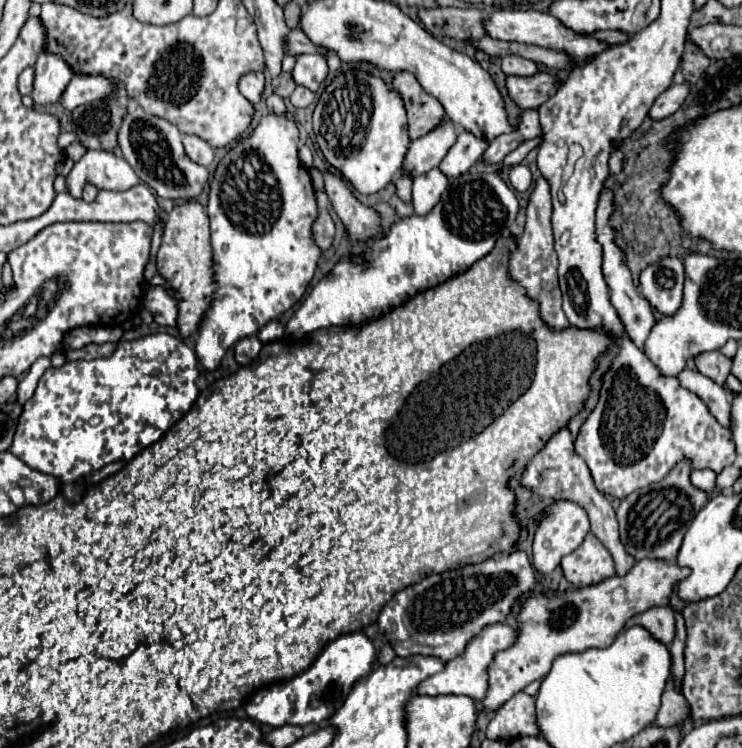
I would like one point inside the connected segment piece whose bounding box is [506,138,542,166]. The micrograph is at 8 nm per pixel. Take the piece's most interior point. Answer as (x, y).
(521, 152)

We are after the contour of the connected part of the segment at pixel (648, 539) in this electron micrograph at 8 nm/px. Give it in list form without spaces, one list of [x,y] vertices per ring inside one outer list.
[[[684,458],[660,482],[644,486],[620,502],[620,508],[616,510],[620,522],[620,540],[636,560],[676,560],[686,530],[708,500],[706,492],[690,484],[690,470],[692,462],[690,458]]]

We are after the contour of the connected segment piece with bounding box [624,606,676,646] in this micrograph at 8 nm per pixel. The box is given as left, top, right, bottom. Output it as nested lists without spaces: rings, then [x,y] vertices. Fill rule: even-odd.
[[[660,606],[660,608],[650,608],[638,616],[634,616],[632,620],[628,620],[628,624],[624,629],[630,626],[642,626],[646,628],[658,642],[670,646],[676,634],[676,618],[672,608],[668,606]]]

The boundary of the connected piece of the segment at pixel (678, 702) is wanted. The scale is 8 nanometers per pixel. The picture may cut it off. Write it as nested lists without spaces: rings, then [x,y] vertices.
[[[670,676],[668,684],[666,684],[666,690],[662,694],[662,706],[660,706],[658,716],[652,722],[652,726],[672,728],[672,726],[680,726],[686,718],[690,718],[690,706],[686,702],[682,690],[676,688],[674,676]]]

